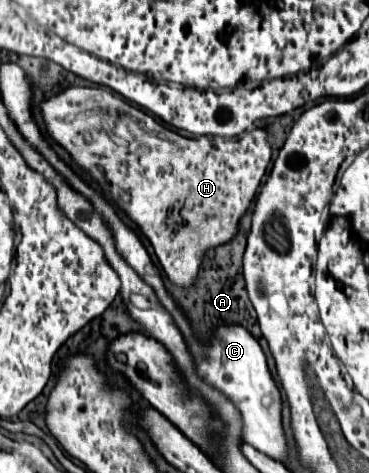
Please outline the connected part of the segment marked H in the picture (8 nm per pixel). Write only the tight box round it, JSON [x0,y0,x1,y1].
[41,86,271,288]

